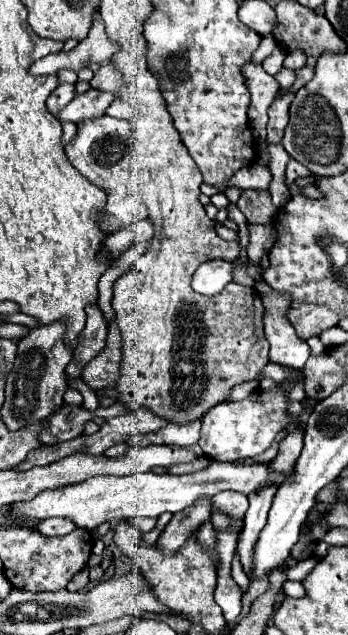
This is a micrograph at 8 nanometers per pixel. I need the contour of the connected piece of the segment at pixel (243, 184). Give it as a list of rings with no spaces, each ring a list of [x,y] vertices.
[[[253,162],[247,168],[241,168],[235,173],[228,187],[237,187],[241,190],[267,190],[271,179],[272,174],[267,166],[263,166],[259,162]]]

